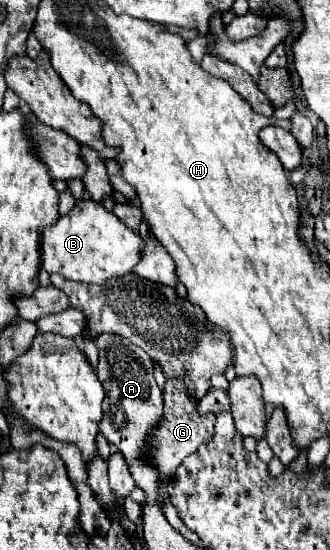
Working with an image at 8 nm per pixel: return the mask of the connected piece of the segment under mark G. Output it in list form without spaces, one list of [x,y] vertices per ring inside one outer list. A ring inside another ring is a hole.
[[[167,380],[163,398],[165,398],[163,420],[161,420],[159,428],[153,432],[153,436],[149,438],[151,456],[157,464],[161,480],[169,478],[173,474],[173,468],[177,468],[177,464],[181,464],[181,460],[185,460],[189,454],[193,454],[203,442],[209,442],[215,434],[215,416],[213,414],[199,416],[197,414],[195,402],[189,400],[185,396],[185,390],[181,388],[181,380]]]

